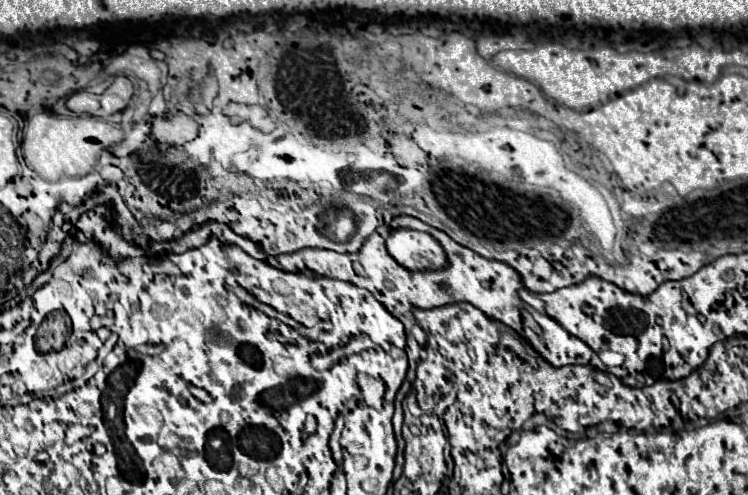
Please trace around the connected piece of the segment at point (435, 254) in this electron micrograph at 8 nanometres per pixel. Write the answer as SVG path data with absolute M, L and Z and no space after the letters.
M393 230L387 238L387 252L407 270L441 270L447 268L447 254L439 240L427 232Z

